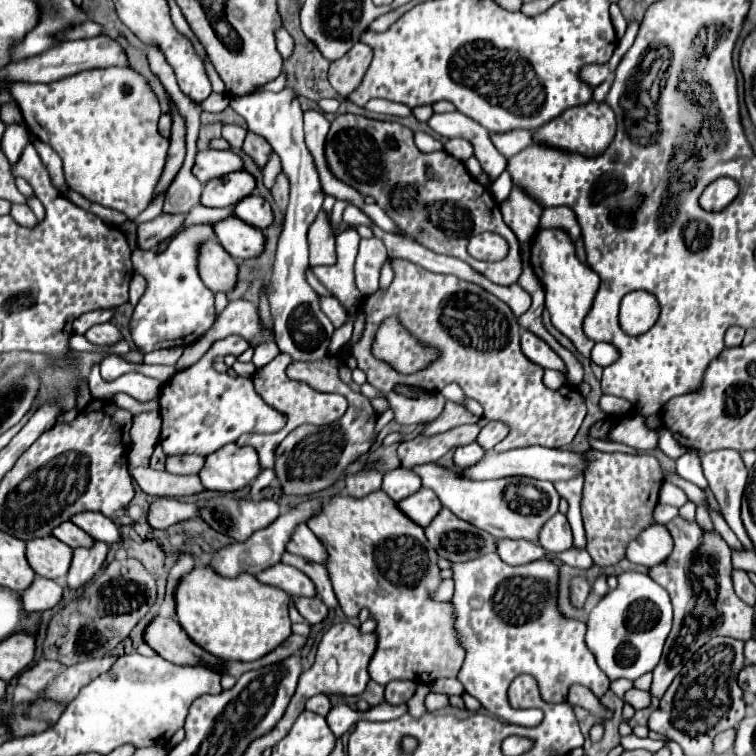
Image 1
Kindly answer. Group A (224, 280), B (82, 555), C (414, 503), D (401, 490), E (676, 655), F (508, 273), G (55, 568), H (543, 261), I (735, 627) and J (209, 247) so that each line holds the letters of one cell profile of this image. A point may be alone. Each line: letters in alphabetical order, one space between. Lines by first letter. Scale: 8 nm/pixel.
A J
B
C
D
E I
F
G
H

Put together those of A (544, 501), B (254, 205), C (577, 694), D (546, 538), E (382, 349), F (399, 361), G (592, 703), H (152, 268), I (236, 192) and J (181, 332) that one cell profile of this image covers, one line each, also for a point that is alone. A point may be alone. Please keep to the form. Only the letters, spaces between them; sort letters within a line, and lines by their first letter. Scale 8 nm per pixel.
A
B
C G
D
E F
H J
I

